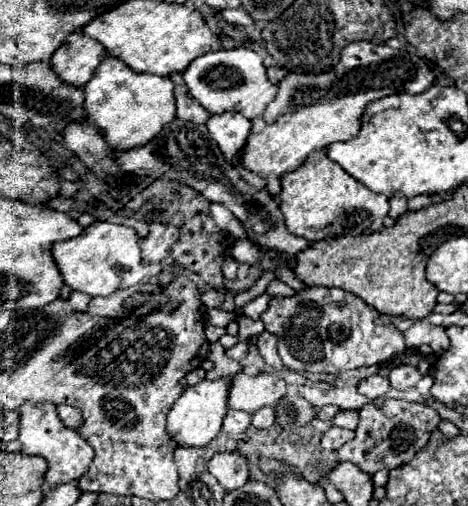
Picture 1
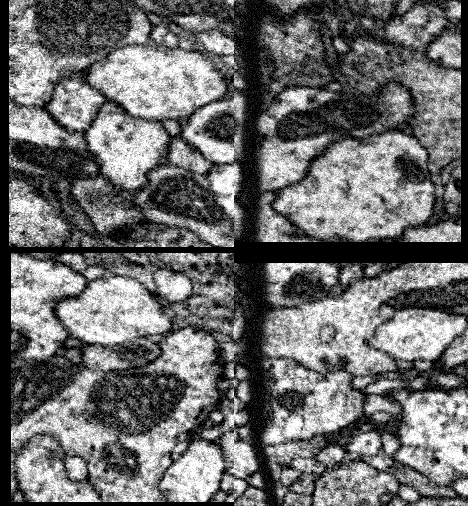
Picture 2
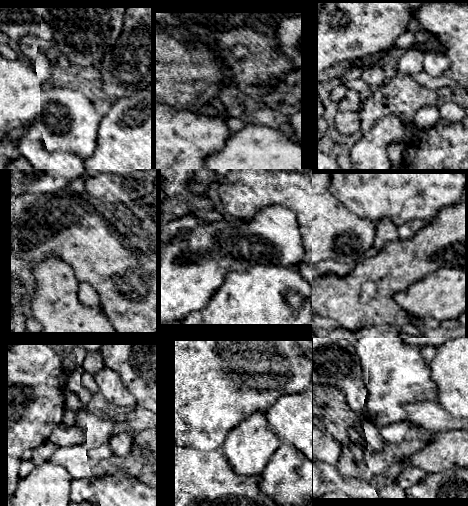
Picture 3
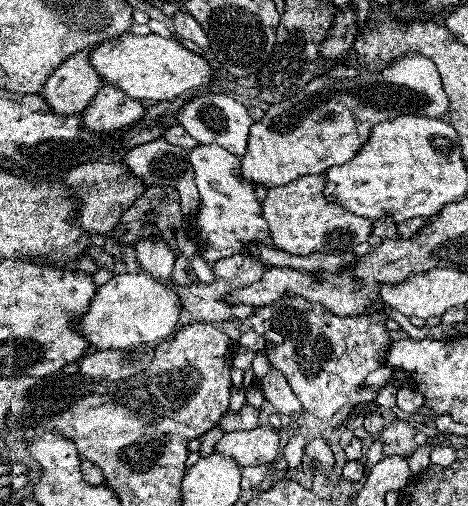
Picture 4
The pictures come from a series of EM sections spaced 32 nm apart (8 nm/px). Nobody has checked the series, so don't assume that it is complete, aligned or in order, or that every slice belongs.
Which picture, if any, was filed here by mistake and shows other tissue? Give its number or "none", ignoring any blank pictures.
none

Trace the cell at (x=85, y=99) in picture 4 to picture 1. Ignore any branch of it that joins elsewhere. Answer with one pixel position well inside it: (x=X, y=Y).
(x=76, y=61)

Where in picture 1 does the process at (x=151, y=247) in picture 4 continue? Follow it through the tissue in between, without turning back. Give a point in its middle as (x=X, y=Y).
(x=161, y=236)

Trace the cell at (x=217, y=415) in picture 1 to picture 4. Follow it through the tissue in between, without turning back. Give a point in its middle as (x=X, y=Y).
(x=213, y=486)

